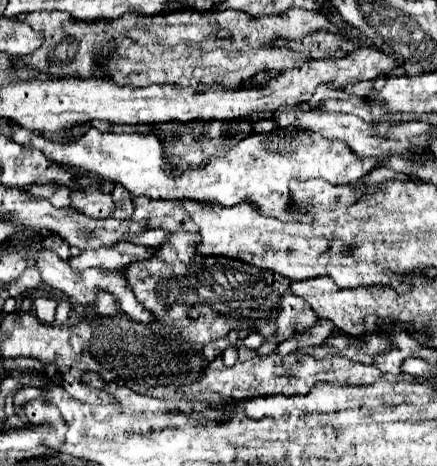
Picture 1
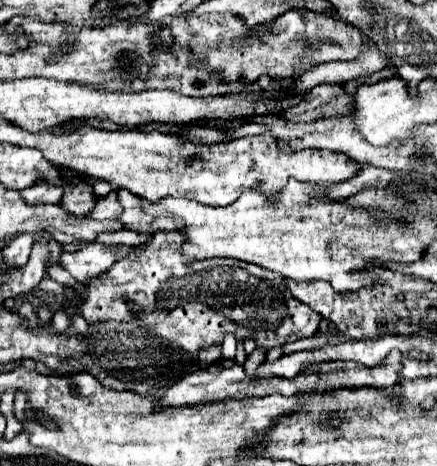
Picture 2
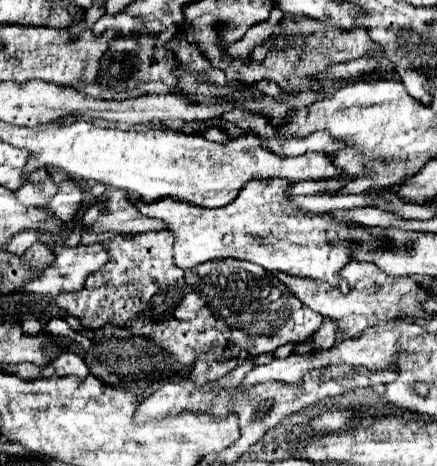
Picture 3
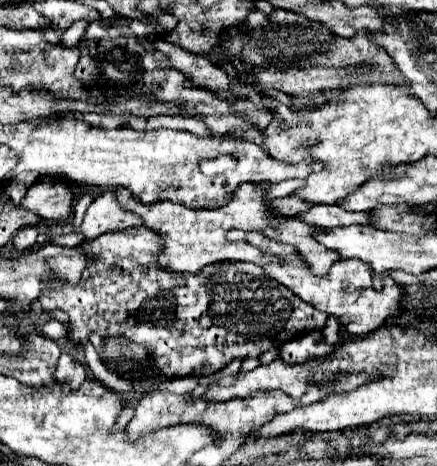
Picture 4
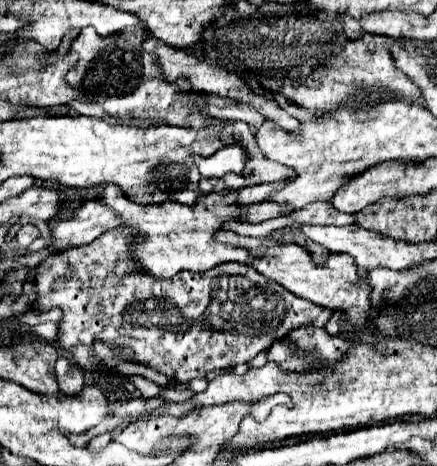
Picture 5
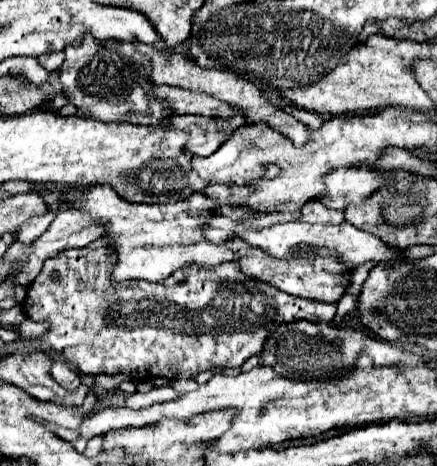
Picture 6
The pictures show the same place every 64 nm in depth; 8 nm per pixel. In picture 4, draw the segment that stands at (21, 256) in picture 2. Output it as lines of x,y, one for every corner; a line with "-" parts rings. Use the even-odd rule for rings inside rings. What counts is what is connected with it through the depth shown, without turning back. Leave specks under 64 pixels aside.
34,226
20,228
16,232
16,236
12,238
12,246
18,248
18,250
26,250
26,248
30,248
30,246
36,244
36,236
38,236
38,228
34,228

